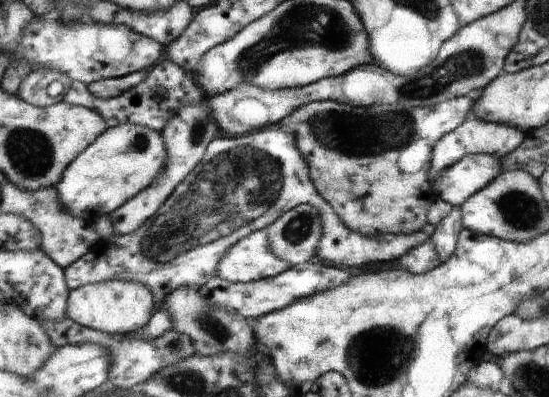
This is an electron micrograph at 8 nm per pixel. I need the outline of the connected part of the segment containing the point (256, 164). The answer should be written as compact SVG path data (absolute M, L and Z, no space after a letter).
M279 126L267 127L244 136L227 137L218 135L205 149L203 159L197 163L195 169L177 185L175 191L168 197L167 203L160 211L146 221L141 228L129 235L115 233L112 237L100 239L91 252L85 253L79 260L74 261L69 268L63 269L68 291L87 284L106 281L132 281L148 285L152 289L157 305L162 305L165 297L185 285L201 287L208 283L211 277L217 276L219 264L241 240L252 233L265 230L276 223L280 217L299 204L312 205L323 222L323 239L320 240L316 260L331 266L358 268L369 263L387 263L396 261L401 255L409 253L411 249L423 245L430 237L423 231L408 234L365 235L359 231L351 231L341 223L335 211L323 195L316 189L312 177L309 175L308 162L297 145L294 135L287 133Z

